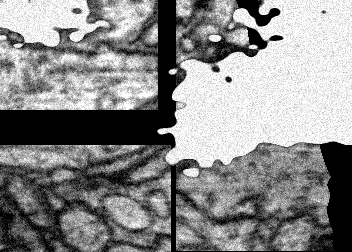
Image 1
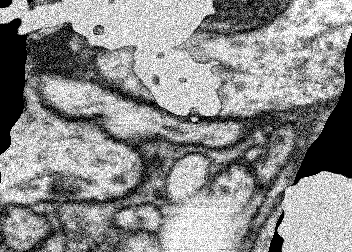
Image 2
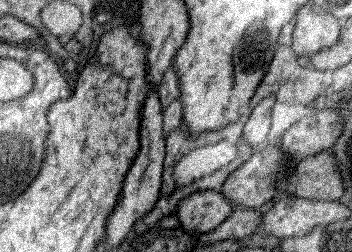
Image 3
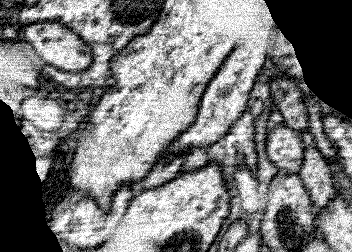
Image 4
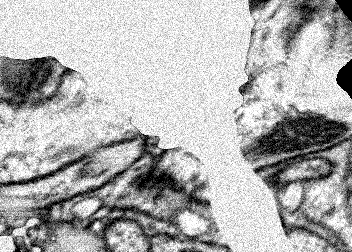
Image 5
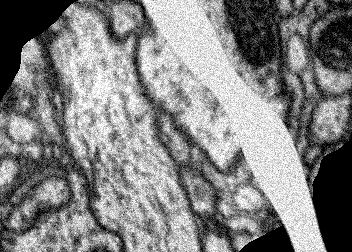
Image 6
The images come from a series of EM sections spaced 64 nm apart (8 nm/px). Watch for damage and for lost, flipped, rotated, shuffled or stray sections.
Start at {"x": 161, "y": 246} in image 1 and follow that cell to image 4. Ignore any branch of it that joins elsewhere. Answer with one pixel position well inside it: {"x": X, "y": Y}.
{"x": 238, "y": 229}

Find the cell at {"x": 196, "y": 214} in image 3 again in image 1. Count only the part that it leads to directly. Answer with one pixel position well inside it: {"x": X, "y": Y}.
{"x": 82, "y": 228}

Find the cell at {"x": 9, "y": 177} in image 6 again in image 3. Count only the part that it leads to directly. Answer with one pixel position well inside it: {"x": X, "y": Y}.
{"x": 9, "y": 29}

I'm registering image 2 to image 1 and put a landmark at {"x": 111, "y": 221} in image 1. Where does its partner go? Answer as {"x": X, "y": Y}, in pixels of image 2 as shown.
{"x": 206, "y": 180}

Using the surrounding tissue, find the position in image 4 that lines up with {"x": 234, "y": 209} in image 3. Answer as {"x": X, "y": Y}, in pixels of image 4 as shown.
{"x": 296, "y": 166}

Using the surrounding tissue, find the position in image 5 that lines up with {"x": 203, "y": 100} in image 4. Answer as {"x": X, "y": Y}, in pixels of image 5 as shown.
{"x": 112, "y": 146}

